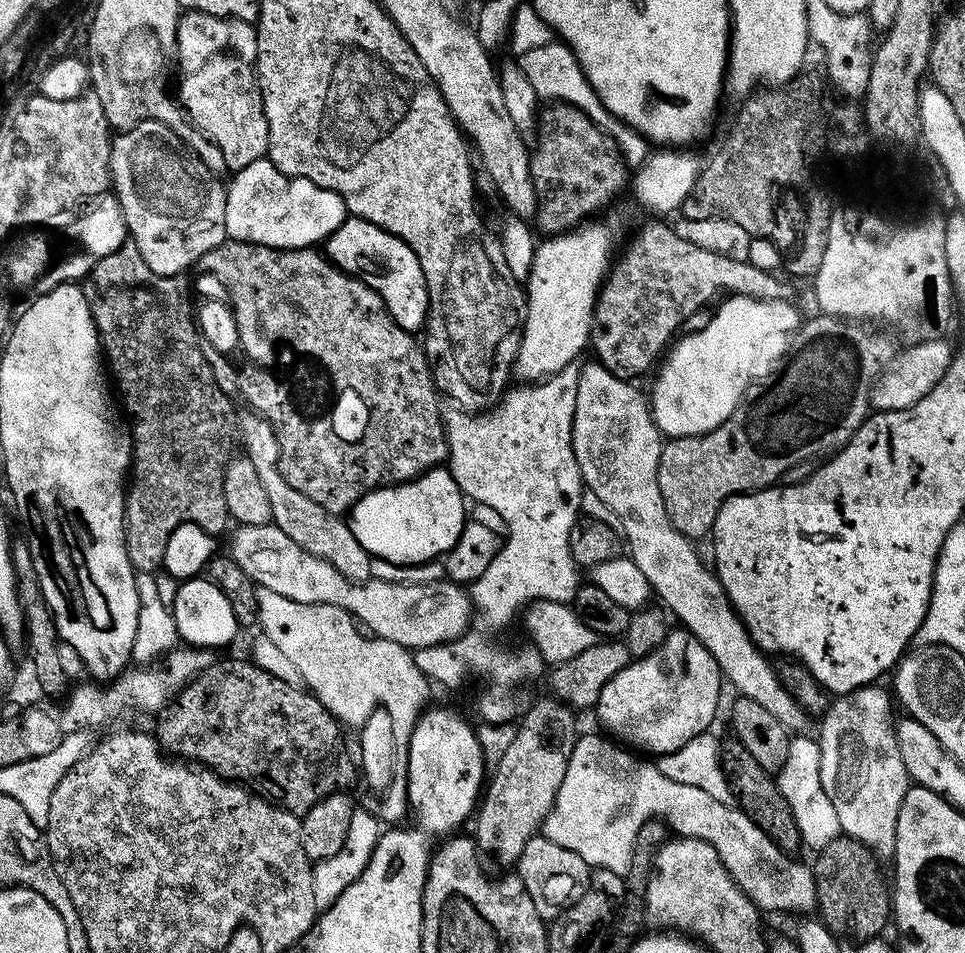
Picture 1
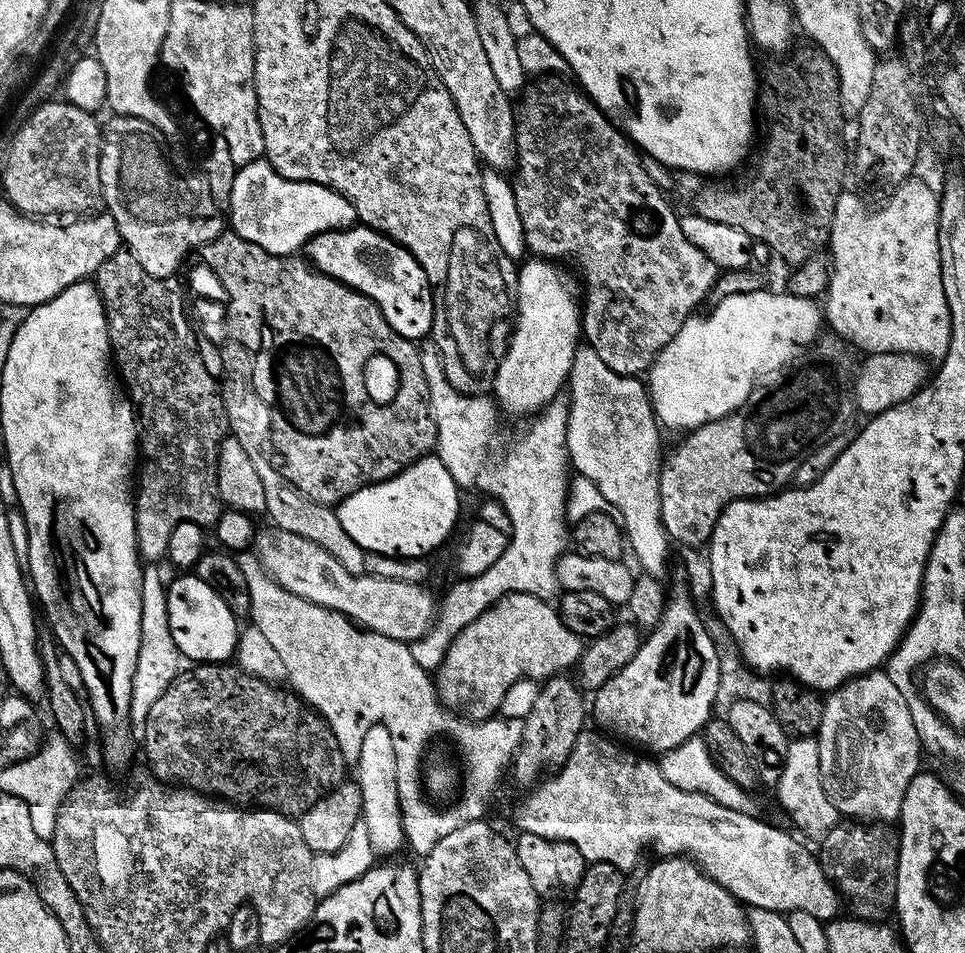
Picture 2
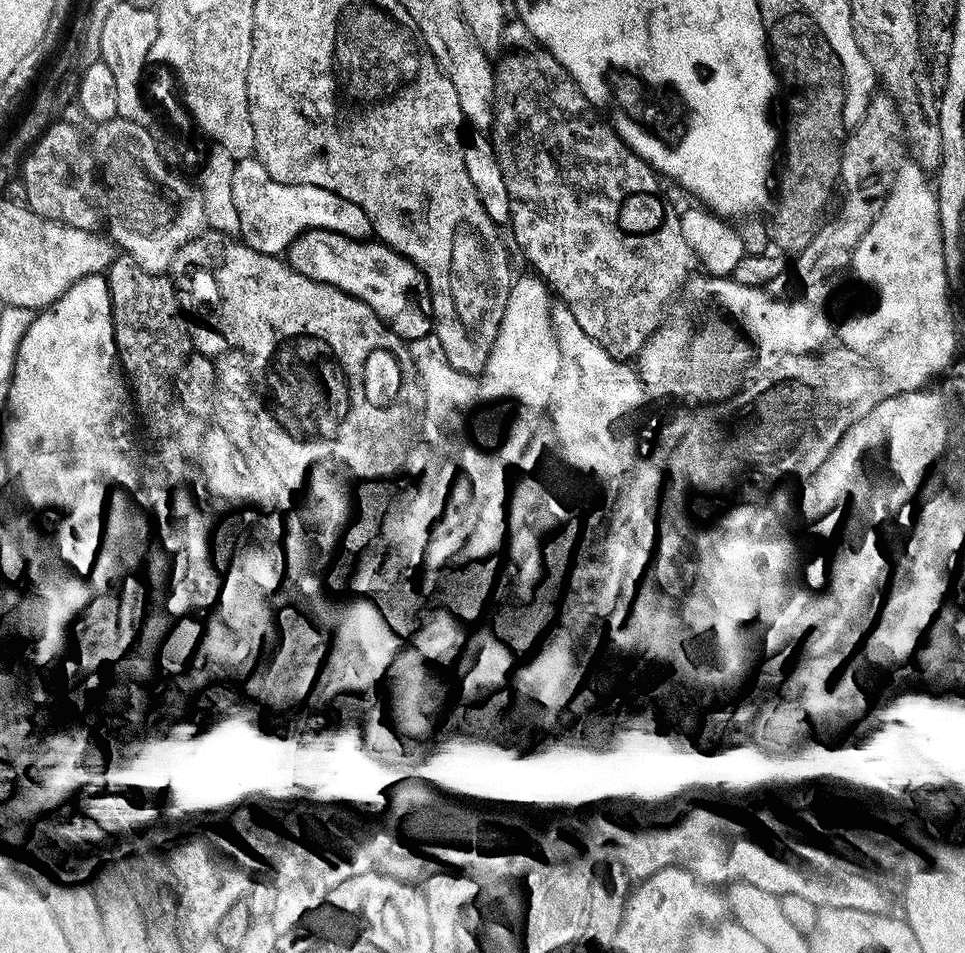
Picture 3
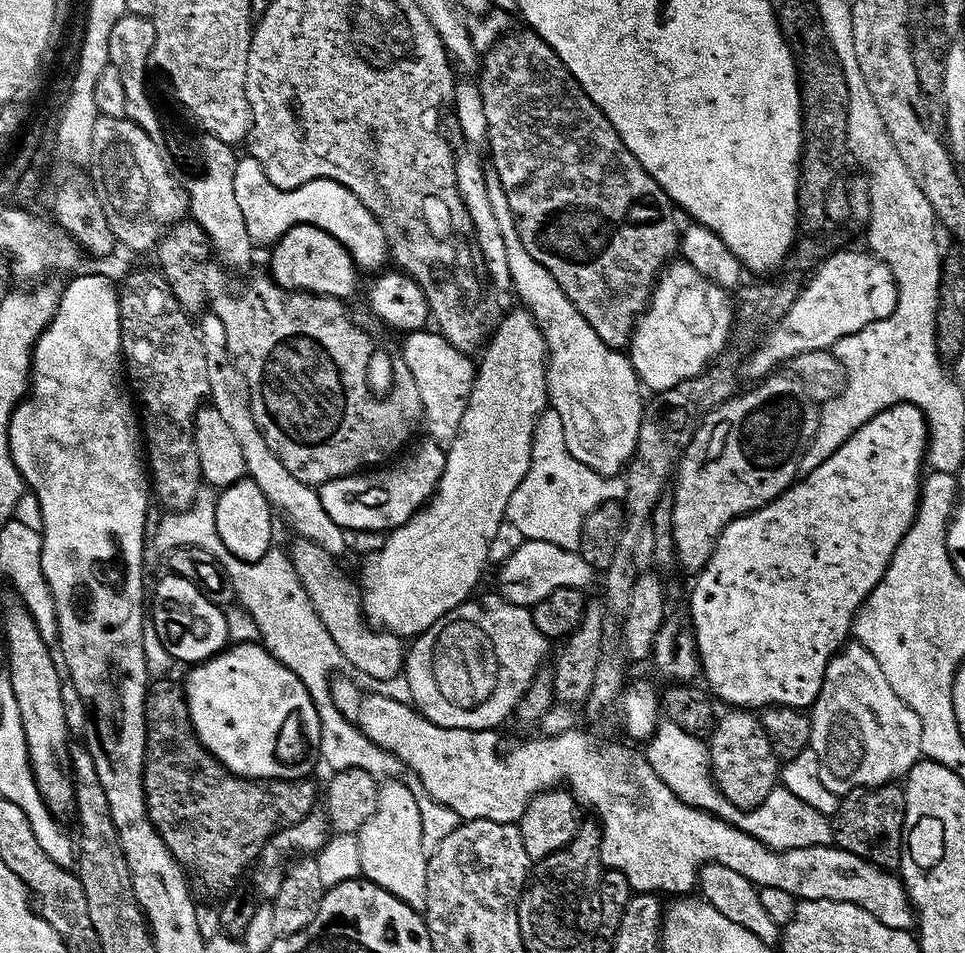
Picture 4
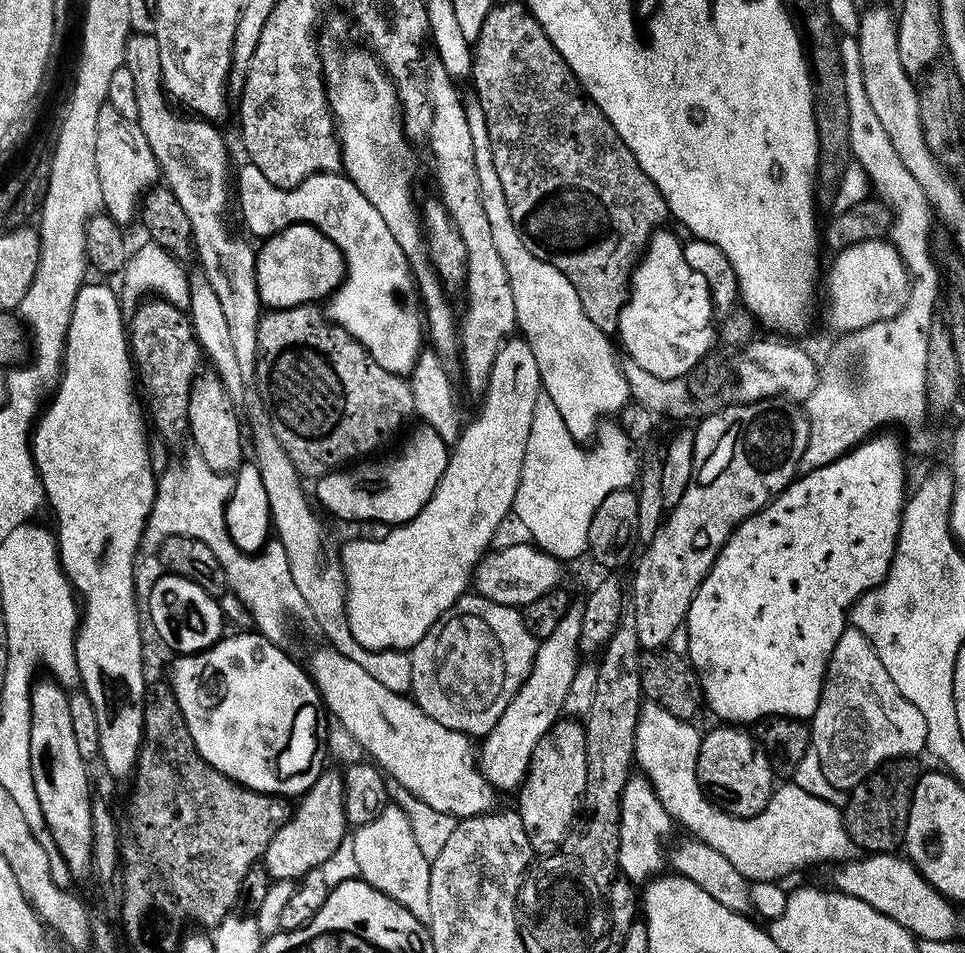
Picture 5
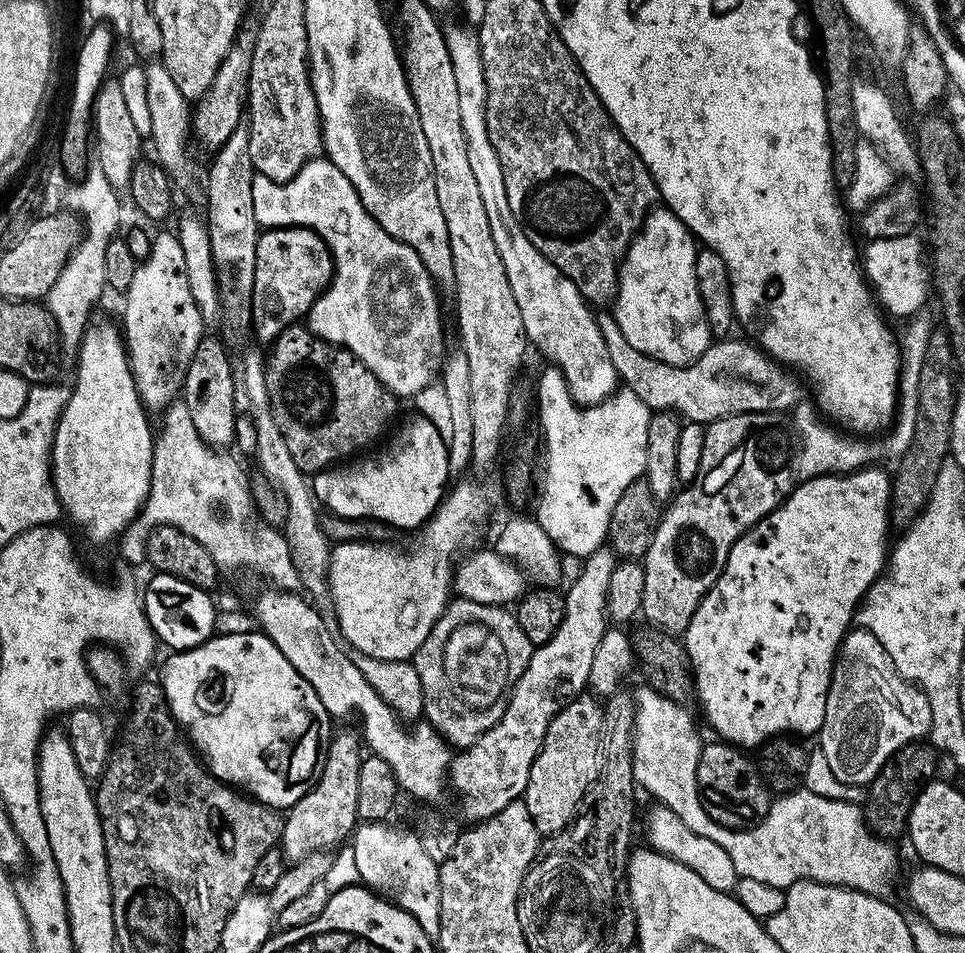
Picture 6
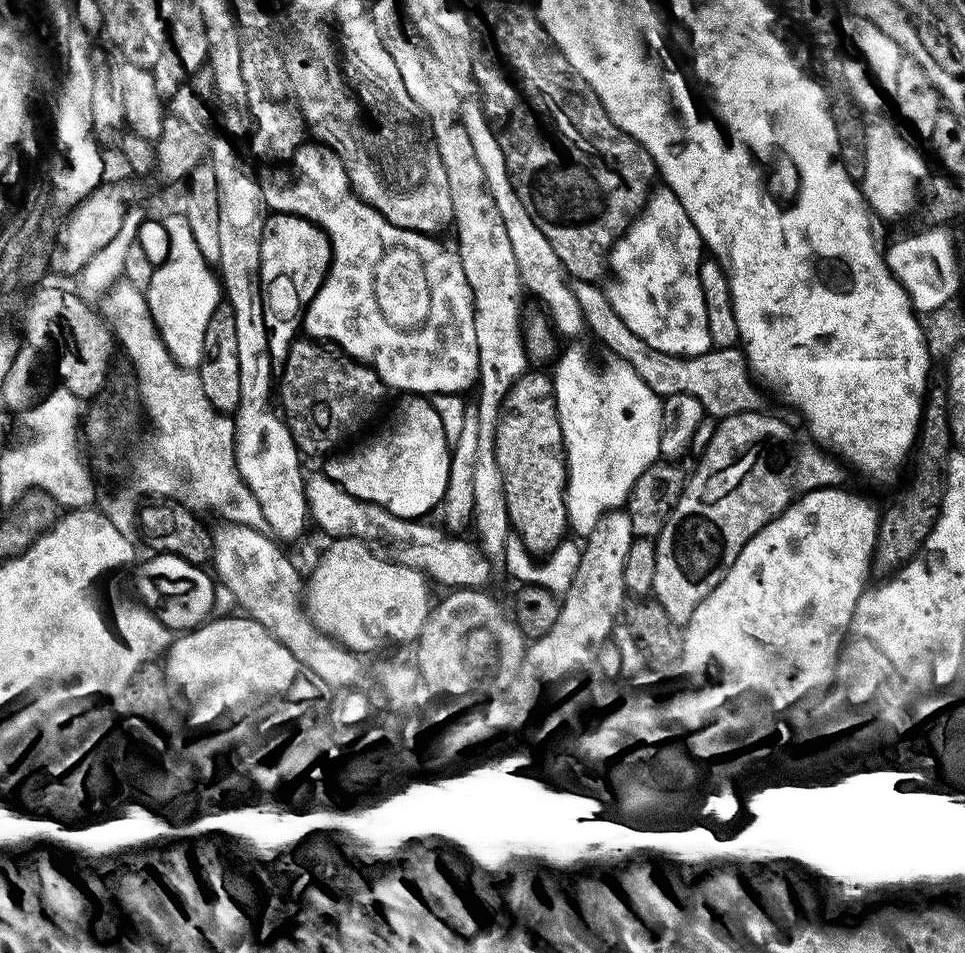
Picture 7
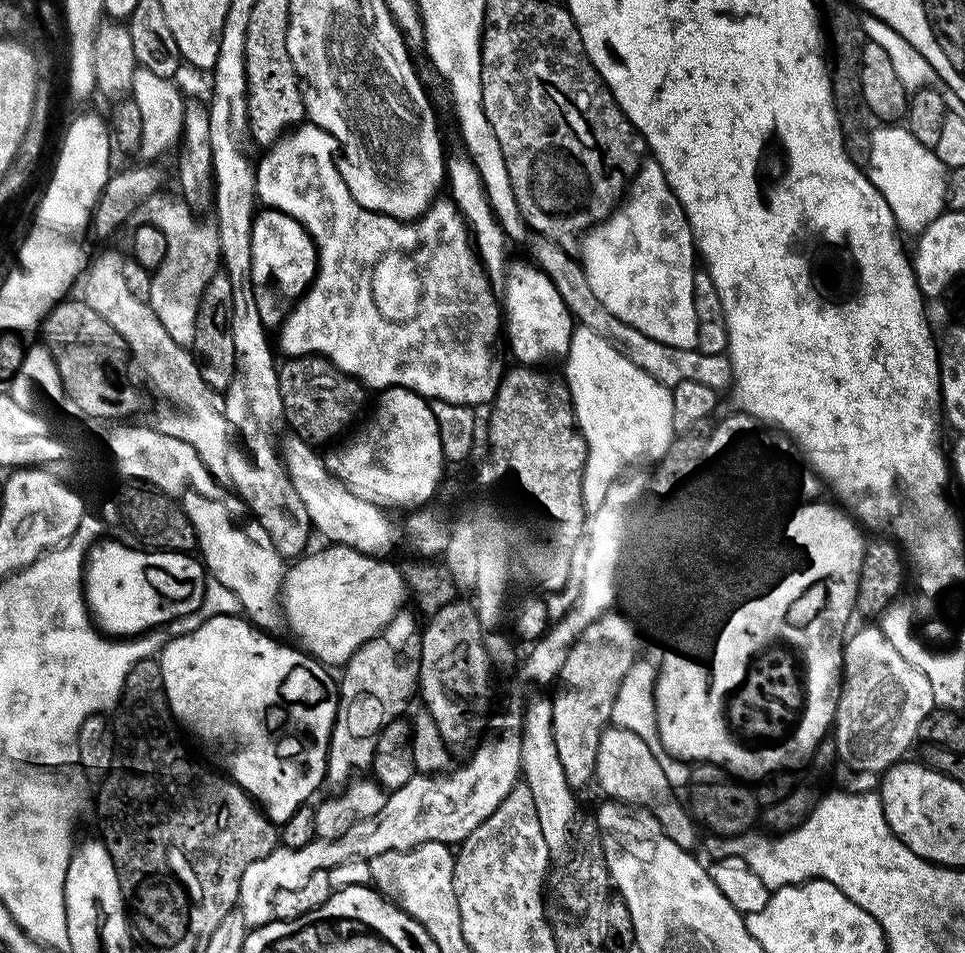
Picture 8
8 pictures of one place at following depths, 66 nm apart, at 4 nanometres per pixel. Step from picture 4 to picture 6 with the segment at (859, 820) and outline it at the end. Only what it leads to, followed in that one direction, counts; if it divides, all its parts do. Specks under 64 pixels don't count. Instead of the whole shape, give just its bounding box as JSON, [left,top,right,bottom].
[866,742,938,838]

